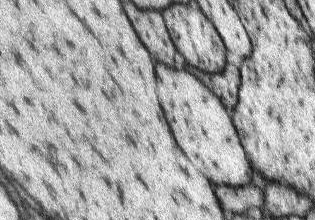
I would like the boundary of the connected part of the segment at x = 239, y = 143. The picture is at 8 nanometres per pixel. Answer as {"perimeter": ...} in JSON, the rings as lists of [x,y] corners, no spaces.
{"perimeter":[[[159,63],[157,73],[161,73],[161,105],[165,105],[165,117],[169,125],[173,125],[173,133],[177,133],[177,145],[181,145],[183,153],[189,153],[189,161],[193,161],[193,165],[203,173],[209,173],[209,177],[213,177],[213,185],[245,187],[252,183],[252,163],[249,162],[247,151],[243,151],[243,140],[239,139],[239,131],[216,93],[210,91],[190,71],[177,71]]]}

